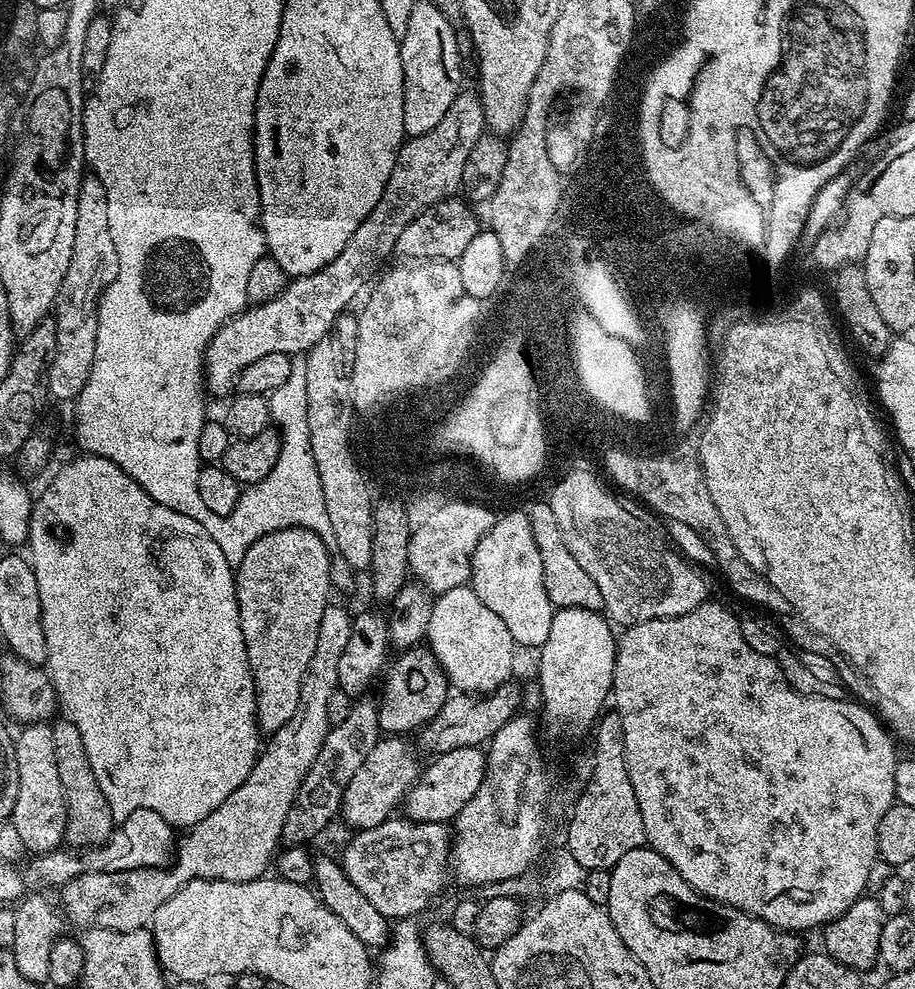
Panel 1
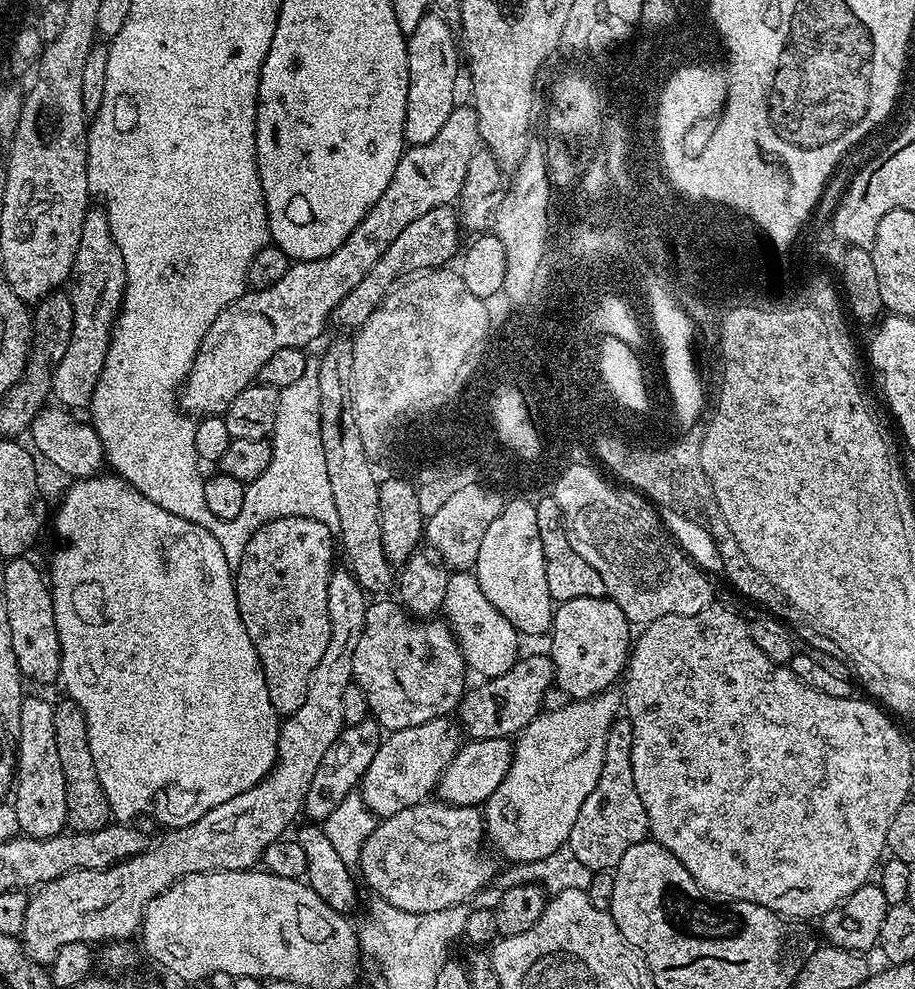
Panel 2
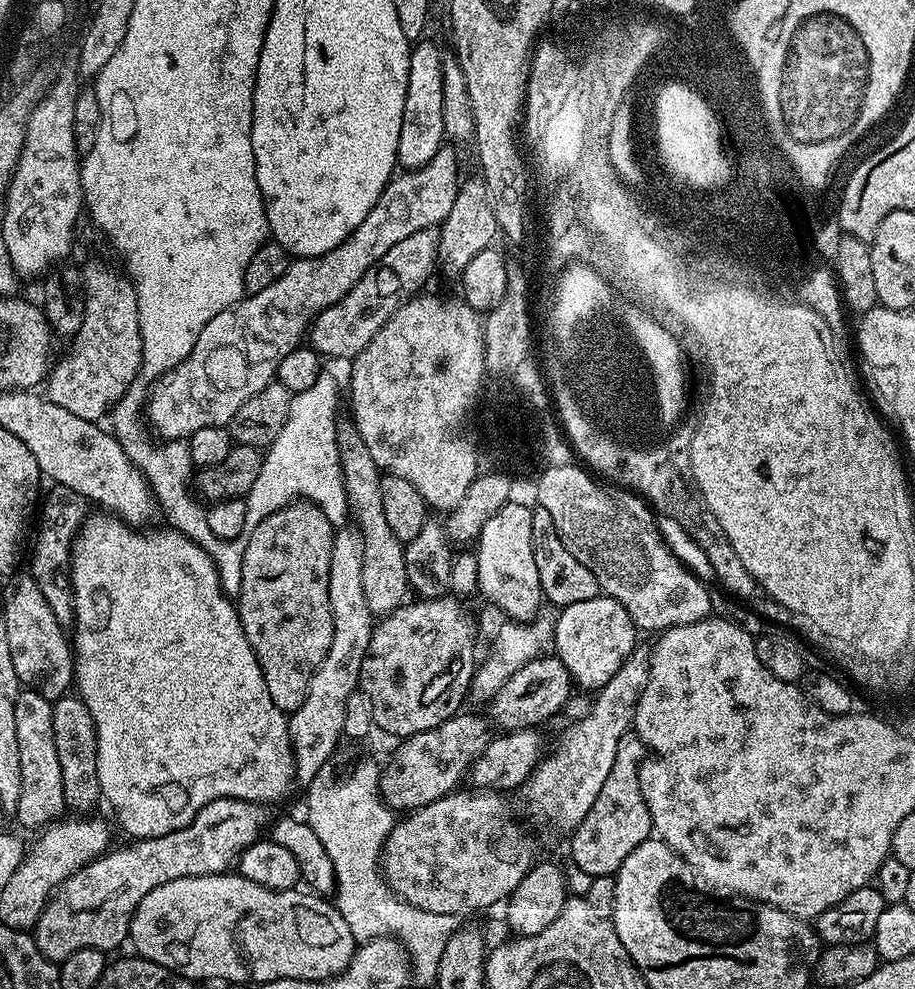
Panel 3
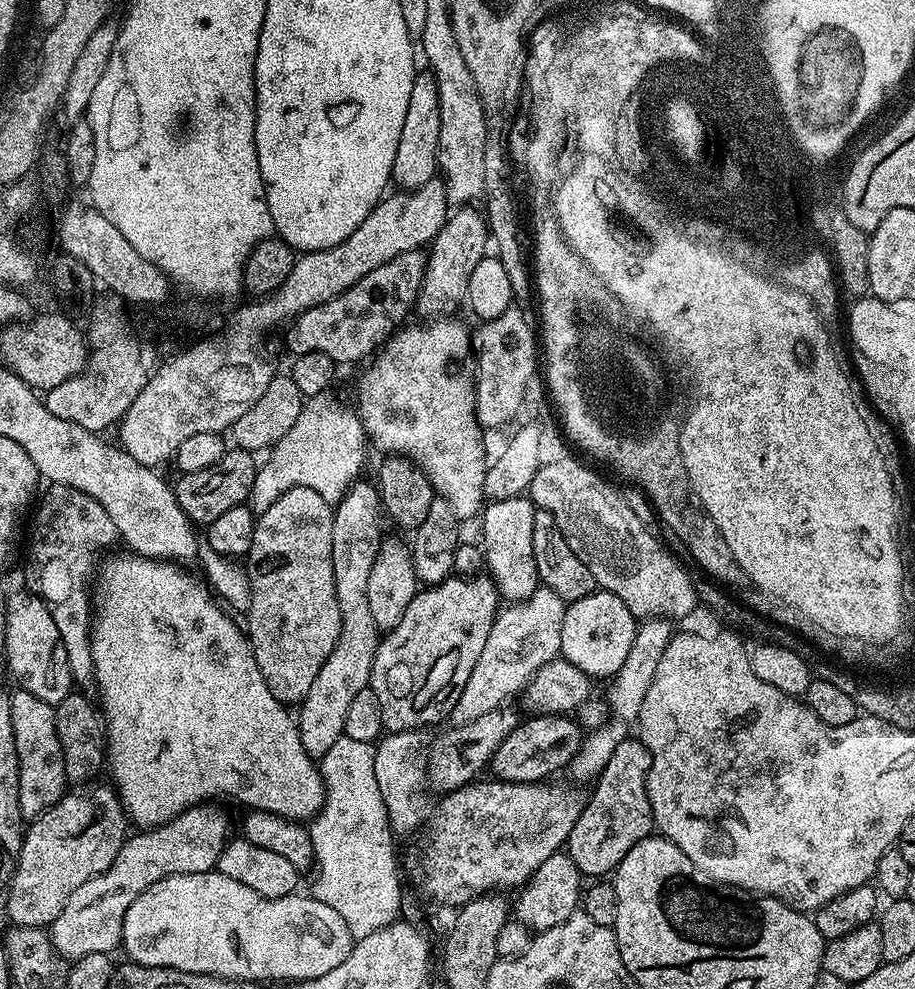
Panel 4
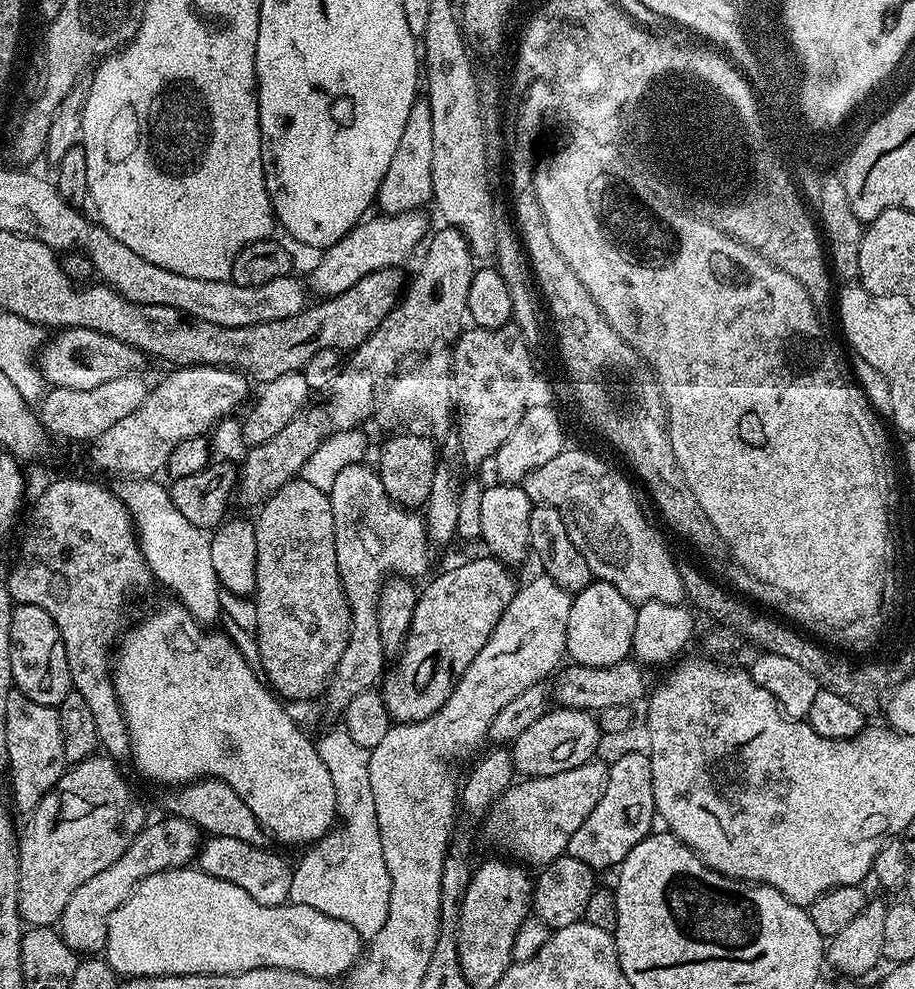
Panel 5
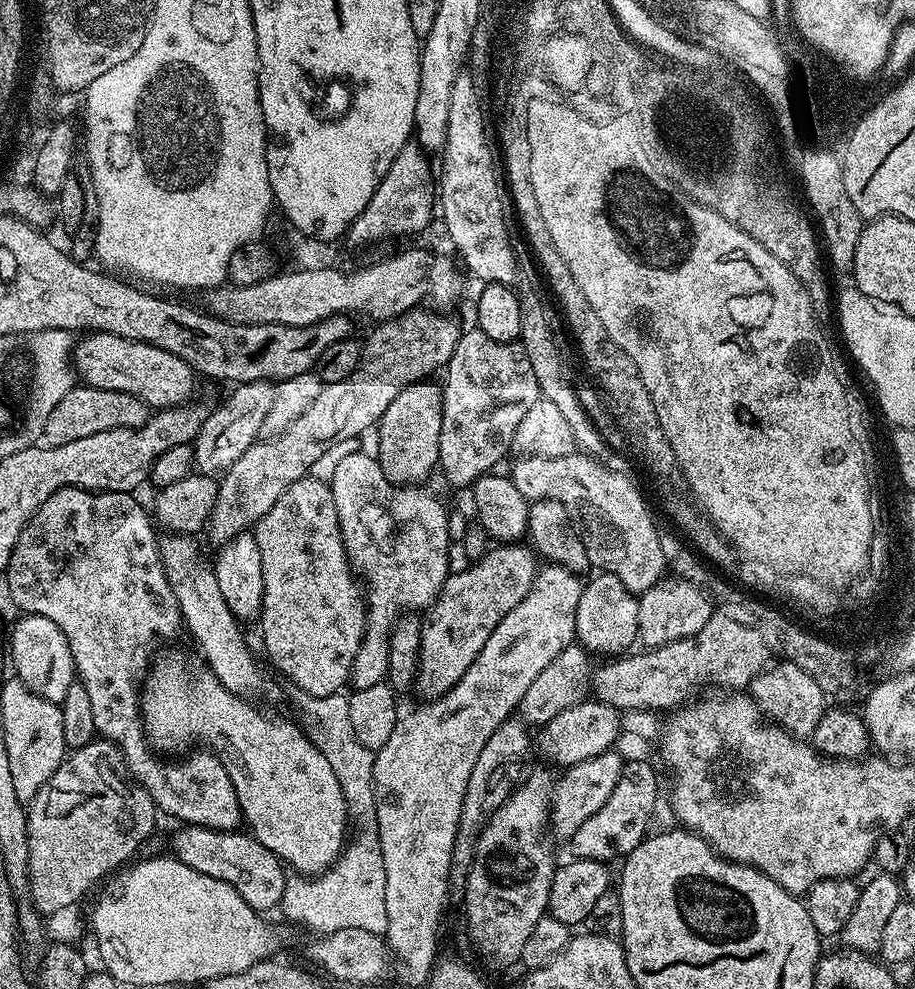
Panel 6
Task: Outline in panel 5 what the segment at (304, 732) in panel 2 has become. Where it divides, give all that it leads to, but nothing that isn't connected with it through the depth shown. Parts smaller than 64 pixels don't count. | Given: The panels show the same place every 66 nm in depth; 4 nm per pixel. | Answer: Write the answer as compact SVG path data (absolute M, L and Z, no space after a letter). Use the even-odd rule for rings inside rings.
M361 462L346 466L328 492L334 514L338 574L352 615L346 650L342 650L342 658L338 658L338 666L332 671L326 689L328 708L336 714L343 713L344 707L358 694L375 689L386 671L382 630L378 628L378 598L385 579L393 574L400 578L427 577L432 564L433 549L423 515L394 503L382 486L379 471L366 465ZM168 814L165 820L145 823L142 831L130 842L126 854L114 862L114 866L106 866L102 874L94 874L90 882L82 882L70 902L66 902L66 910L58 921L60 937L77 954L96 954L108 941L108 919L126 902L133 890L150 874L165 872L171 868L182 868L191 865L197 859L202 843L202 832L191 820L183 820Z

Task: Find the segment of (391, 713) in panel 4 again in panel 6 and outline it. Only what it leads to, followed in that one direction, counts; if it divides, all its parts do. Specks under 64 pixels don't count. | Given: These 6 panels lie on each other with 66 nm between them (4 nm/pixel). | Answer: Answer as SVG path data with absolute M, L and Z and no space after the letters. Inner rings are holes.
M517 542L514 544L500 544L489 547L481 560L471 563L461 572L453 571L442 586L442 590L437 594L427 609L426 619L420 629L420 669L416 672L416 684L425 692L425 697L435 698L443 696L450 691L453 686L470 670L474 658L486 646L486 638L494 634L494 626L530 594L530 586L534 586L534 578L538 571L538 556L527 543Z

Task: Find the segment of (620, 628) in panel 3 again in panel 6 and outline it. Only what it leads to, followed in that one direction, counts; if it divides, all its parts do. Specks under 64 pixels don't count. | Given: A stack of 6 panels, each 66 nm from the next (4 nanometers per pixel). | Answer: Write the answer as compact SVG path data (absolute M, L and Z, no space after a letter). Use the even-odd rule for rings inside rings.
M600 572L592 581L587 581L582 590L582 598L578 598L576 611L576 640L581 648L602 658L616 658L627 653L637 643L638 630L638 599L614 574Z

